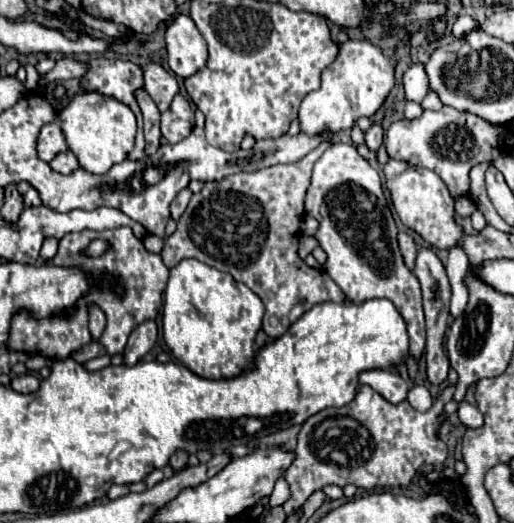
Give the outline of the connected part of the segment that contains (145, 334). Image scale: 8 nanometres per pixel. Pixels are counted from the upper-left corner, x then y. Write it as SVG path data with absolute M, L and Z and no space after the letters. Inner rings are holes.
M145 321L145 323L137 325L131 331L129 341L125 345L123 363L125 365L139 363L139 359L149 353L149 349L155 345L155 341L157 341L157 325L155 325L155 321Z

